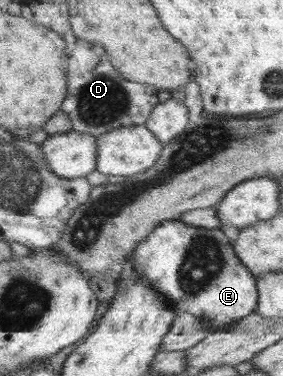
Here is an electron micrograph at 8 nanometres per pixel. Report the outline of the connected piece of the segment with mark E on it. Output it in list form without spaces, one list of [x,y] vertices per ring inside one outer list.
[[[178,219],[163,221],[154,228],[149,237],[138,244],[138,249],[132,255],[132,263],[146,282],[168,298],[179,315],[188,312],[204,318],[213,333],[229,330],[242,318],[255,313],[258,308],[258,279],[250,268],[243,264],[231,240],[221,228],[204,229]]]

